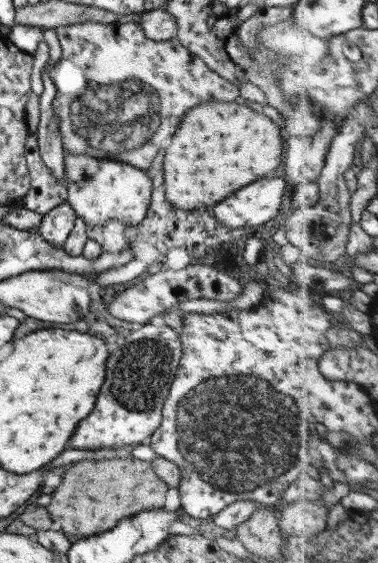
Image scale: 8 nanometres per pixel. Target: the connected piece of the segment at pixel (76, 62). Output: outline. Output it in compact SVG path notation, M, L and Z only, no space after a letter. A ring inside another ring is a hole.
M137 21L127 24L71 23L56 27L55 34L61 48L61 55L49 70L48 76L54 85L54 97L50 105L53 116L57 118L63 155L88 155L89 158L106 158L105 151L99 151L99 149L91 147L91 141L83 142L81 137L77 137L75 133L72 133L73 123L68 118L68 104L71 103L71 99L75 99L79 95L81 88L84 86L84 83L87 83L87 80L93 80L93 82L100 84L112 84L128 77L137 78L140 82L151 86L151 89L155 90L155 93L160 96L160 121L155 134L141 147L135 147L131 151L119 151L119 153L111 155L111 159L115 162L125 163L130 167L143 171L151 167L155 153L163 150L163 147L167 147L165 141L171 139L171 135L175 133L181 118L187 114L187 111L190 111L197 105L206 103L206 101L212 101L212 103L234 102L237 96L239 96L238 86L235 83L223 80L219 74L211 71L199 56L188 51L184 45L179 43L176 37L158 42L147 39L143 35L143 30L139 27Z

